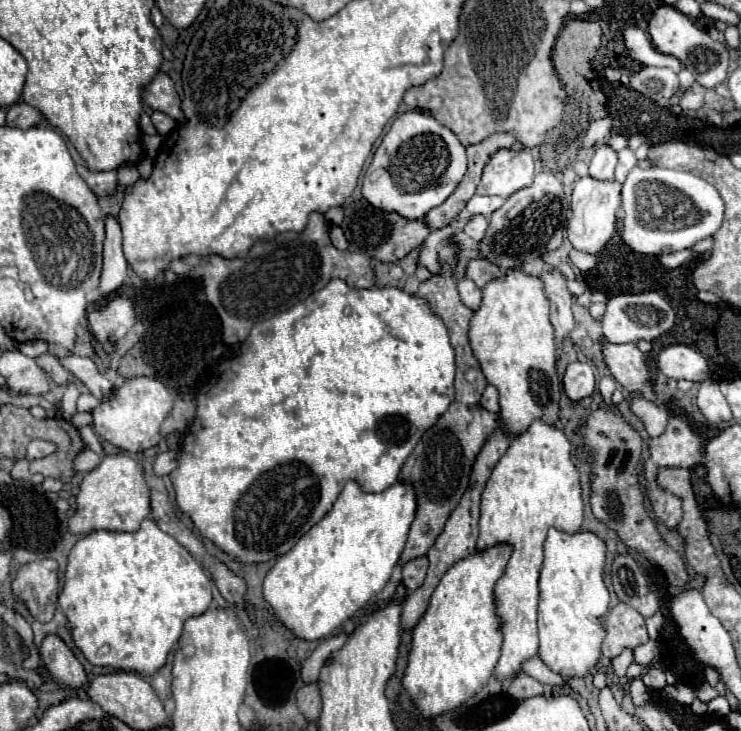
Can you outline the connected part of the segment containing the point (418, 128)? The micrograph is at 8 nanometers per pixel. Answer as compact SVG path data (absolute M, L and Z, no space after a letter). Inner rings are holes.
M407 111L399 115L387 135L383 137L381 145L373 153L371 165L365 171L363 177L363 187L361 193L363 197L377 209L383 211L395 211L407 219L423 219L425 213L429 213L433 207L441 205L459 185L467 171L467 157L465 157L465 147L461 141L453 135L451 129L443 127L433 119L431 113L425 111Z

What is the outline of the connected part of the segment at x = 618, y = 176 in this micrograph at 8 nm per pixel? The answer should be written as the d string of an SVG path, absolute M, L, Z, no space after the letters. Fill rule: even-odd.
M623 149L619 151L619 163L617 163L617 169L615 169L615 181L623 183L627 173L637 165L637 159L635 159L635 153L631 149Z

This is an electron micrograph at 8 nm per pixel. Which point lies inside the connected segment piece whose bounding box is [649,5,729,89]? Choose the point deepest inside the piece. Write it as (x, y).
(673, 33)

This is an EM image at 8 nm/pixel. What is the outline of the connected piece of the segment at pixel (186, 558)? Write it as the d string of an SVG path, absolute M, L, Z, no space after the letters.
M143 519L139 531L93 531L75 543L69 553L65 583L59 595L59 609L73 625L73 643L89 663L135 671L139 675L153 675L165 665L169 651L181 637L185 621L205 613L211 607L211 589L213 581L205 575L193 555L171 535L161 531L153 519Z

